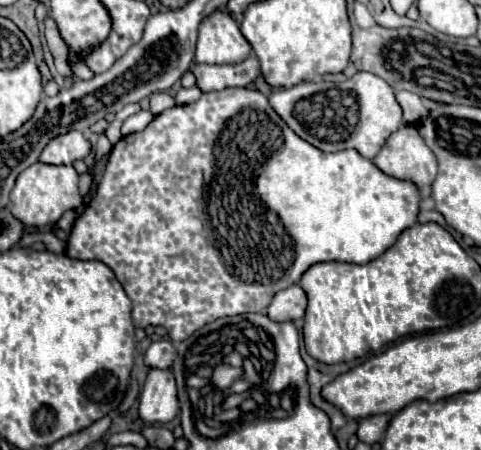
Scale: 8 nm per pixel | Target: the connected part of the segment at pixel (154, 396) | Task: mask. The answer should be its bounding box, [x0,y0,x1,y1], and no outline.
[139,369,179,423]

